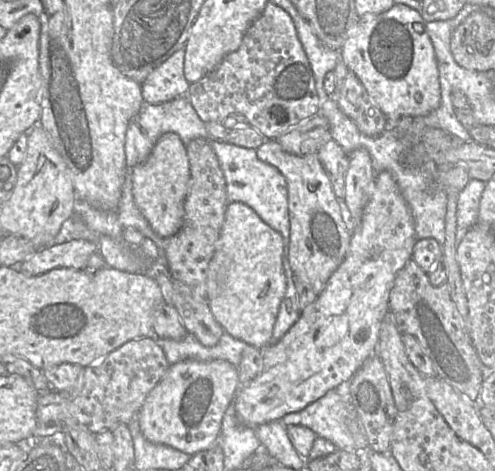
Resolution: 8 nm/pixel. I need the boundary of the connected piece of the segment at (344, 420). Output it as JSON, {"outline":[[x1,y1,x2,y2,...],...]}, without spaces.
{"outline":[[336,389,329,390,304,409,285,415,281,419,281,423,286,427,289,425,305,426,311,429,318,437,329,440,337,449,358,450,368,448,365,429,351,402,350,392,348,396,343,396]]}

